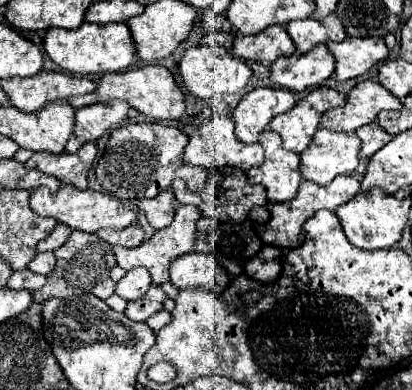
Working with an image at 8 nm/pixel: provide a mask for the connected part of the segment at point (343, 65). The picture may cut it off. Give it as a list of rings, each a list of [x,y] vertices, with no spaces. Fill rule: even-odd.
[[[345,38],[343,42],[325,42],[335,58],[335,80],[345,82],[367,74],[389,56],[383,38]]]

